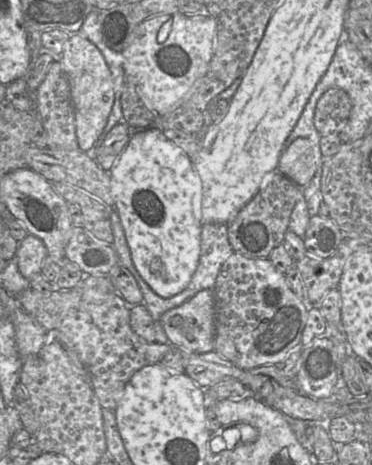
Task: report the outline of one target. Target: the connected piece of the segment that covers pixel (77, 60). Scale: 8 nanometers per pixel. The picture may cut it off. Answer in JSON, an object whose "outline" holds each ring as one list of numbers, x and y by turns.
{"outline":[[70,35,60,55,60,64,69,81,75,109,75,128,79,149,86,152,95,146,111,113,114,103,112,75,100,50,81,35]]}

